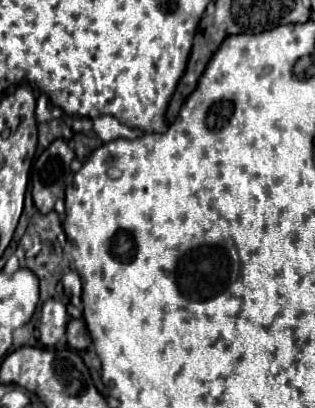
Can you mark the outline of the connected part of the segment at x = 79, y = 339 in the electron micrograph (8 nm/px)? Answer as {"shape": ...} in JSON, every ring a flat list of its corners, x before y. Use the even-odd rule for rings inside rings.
{"shape":[[69,319,67,325,67,343,73,349,87,349,91,345,91,337,83,319]]}

